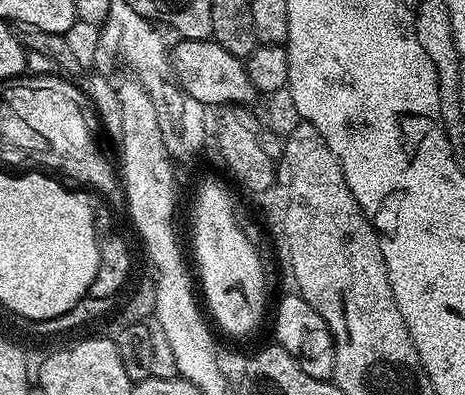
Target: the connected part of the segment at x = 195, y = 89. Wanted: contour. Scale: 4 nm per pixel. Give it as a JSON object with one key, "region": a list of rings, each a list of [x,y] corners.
{"region":[[[182,39],[171,50],[171,63],[174,67],[175,78],[190,97],[202,104],[215,107],[227,105],[248,105],[258,92],[248,77],[246,64],[213,39]]]}

